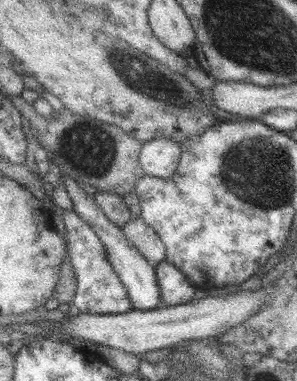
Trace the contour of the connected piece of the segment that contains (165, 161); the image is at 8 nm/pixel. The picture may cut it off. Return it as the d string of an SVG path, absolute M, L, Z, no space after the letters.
M161 136L142 143L139 165L145 174L169 178L179 166L182 147L176 139Z

